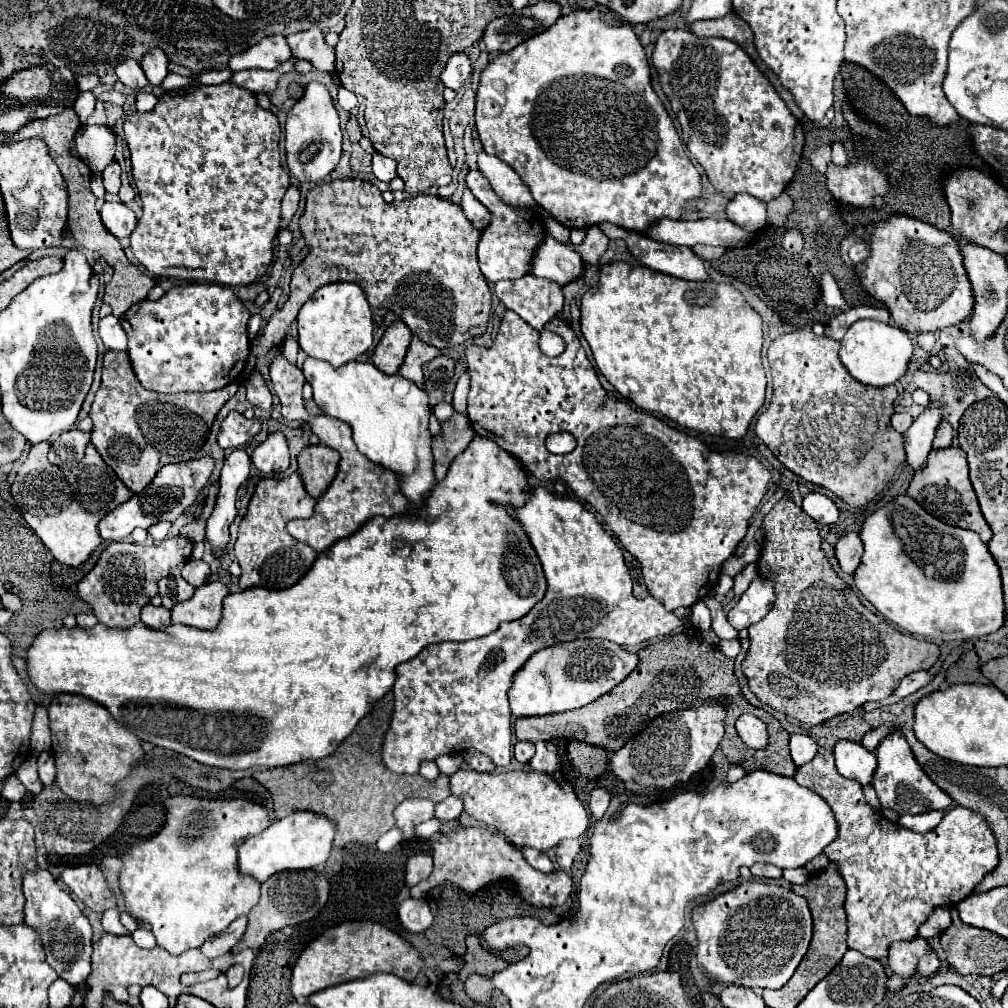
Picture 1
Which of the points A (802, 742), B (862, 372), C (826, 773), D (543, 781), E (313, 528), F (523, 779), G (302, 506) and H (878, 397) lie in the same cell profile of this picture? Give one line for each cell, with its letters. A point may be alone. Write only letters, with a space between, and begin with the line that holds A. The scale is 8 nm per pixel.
A
B
C
D F
E
G
H

